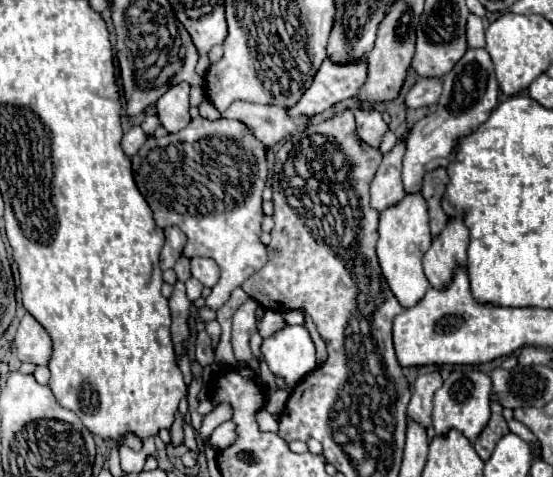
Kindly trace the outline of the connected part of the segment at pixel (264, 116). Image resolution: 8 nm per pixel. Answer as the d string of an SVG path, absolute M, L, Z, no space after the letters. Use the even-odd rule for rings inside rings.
M233 101L229 109L221 113L221 117L247 123L253 133L263 141L263 145L267 145L267 149L271 149L283 137L291 135L297 127L309 121L309 117L287 117L285 109L275 105L257 105L249 101Z

